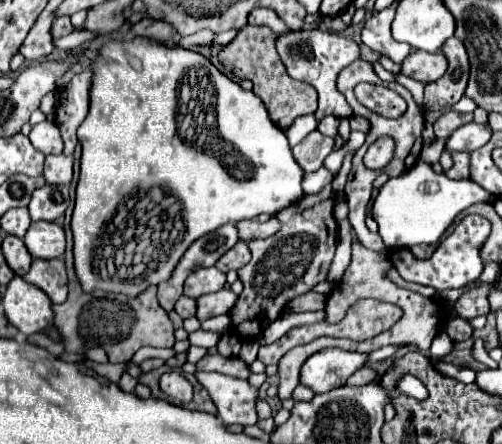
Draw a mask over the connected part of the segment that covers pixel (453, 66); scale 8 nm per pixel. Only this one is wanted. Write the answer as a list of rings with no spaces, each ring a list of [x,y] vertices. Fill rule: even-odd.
[[[450,37],[450,41],[442,45],[442,53],[448,59],[448,69],[438,81],[426,84],[424,89],[424,109],[432,109],[432,111],[450,109],[464,95],[468,83],[470,65],[462,41]]]

